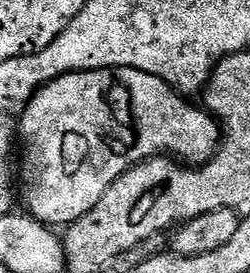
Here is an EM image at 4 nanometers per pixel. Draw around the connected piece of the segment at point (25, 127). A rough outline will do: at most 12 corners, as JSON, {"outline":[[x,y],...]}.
{"outline":[[134,68],[60,76],[19,116],[28,215],[83,218],[124,172],[208,164],[223,129]]}

